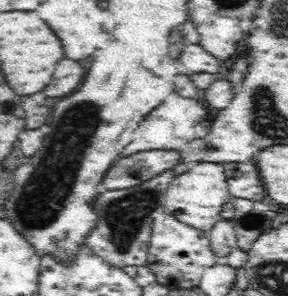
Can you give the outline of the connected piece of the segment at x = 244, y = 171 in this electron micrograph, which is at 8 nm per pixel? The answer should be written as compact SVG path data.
M224 162L222 163L227 192L239 200L260 202L266 196L262 181L254 163Z

